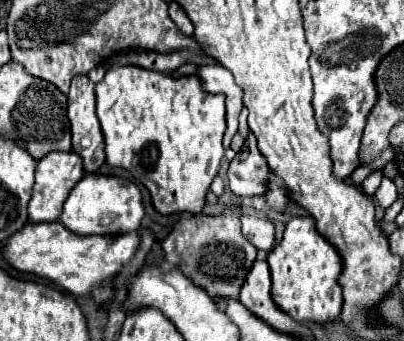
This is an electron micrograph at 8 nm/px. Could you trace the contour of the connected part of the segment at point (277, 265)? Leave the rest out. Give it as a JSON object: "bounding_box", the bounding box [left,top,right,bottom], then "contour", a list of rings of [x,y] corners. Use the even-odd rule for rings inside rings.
{"bounding_box":[268,215,344,321],"contour":[[[296,215],[286,223],[284,237],[268,255],[272,273],[272,299],[294,321],[334,321],[342,311],[342,285],[338,277],[344,269],[338,249],[318,233],[310,215]]]}

